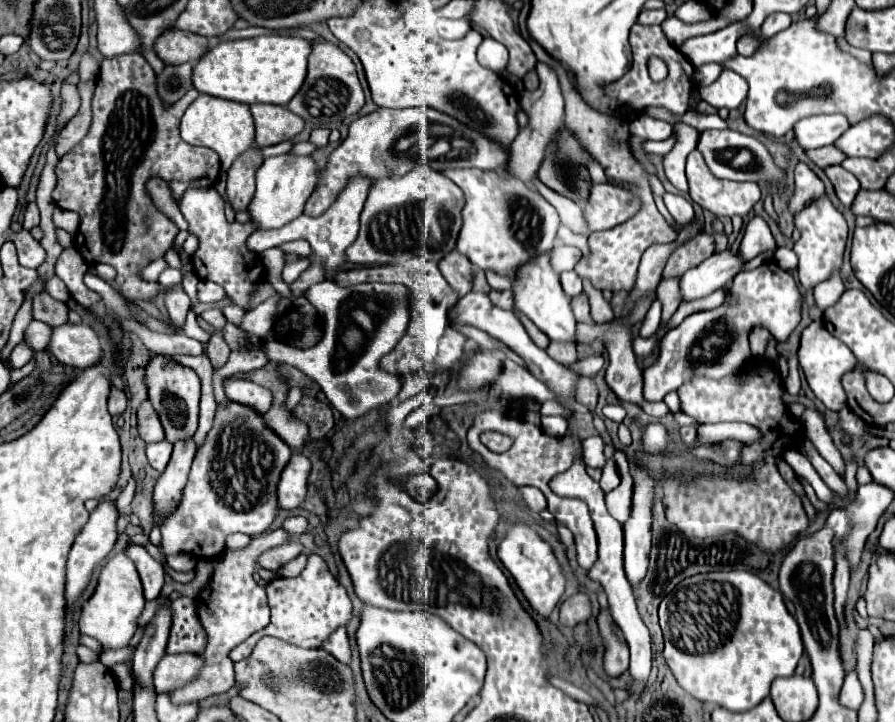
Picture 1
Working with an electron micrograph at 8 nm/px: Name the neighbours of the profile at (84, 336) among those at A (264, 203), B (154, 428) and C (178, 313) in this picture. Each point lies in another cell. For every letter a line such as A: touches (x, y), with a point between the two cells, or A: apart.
A: apart
B: apart
C: apart

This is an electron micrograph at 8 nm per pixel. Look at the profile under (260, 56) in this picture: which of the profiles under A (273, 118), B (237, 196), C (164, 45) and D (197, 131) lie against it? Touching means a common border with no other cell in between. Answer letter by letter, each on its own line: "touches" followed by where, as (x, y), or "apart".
A: touches (267, 103)
B: apart
C: touches (204, 54)
D: touches (224, 98)

